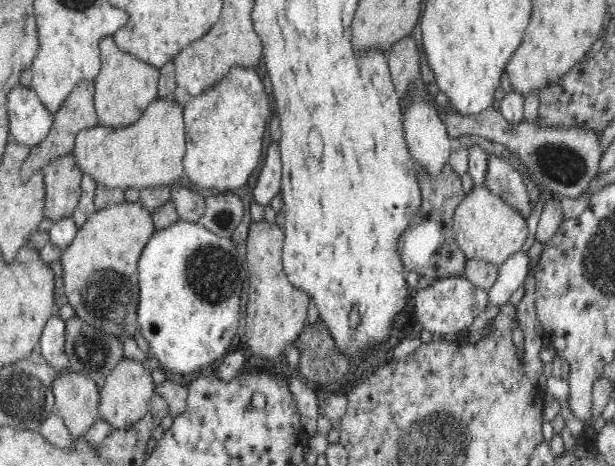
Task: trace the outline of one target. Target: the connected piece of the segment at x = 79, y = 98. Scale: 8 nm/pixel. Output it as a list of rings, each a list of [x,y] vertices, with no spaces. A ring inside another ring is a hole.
[[[83,78],[72,87],[71,93],[64,99],[63,105],[56,111],[51,131],[49,131],[47,137],[44,138],[40,145],[31,147],[30,155],[22,166],[22,178],[24,181],[27,181],[28,177],[31,177],[36,171],[42,172],[47,165],[50,165],[52,159],[73,153],[79,131],[99,124],[93,95],[95,95],[94,82],[90,81],[90,78]]]

